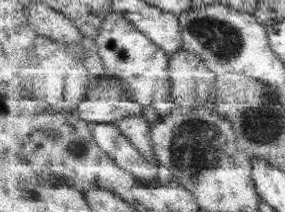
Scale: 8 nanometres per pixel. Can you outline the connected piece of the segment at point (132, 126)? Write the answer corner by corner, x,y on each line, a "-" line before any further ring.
142,115
125,117
115,123
149,161
157,166
161,165
159,159
155,157
155,146
149,133
150,124

